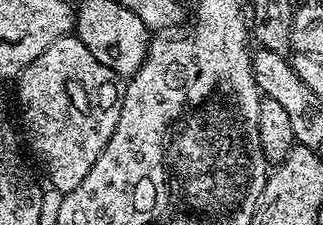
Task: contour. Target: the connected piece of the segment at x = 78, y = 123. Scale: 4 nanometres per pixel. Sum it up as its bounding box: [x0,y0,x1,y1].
[16,36,116,192]

